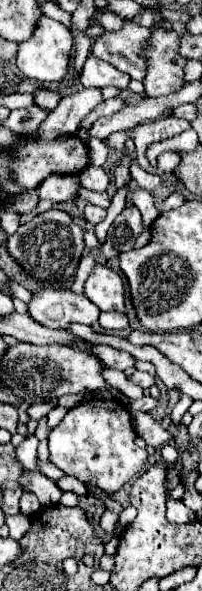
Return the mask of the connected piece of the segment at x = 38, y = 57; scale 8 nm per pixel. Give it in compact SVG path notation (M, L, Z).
M43 16L39 20L39 26L35 28L33 36L27 42L19 44L17 66L29 80L35 80L35 82L41 82L41 84L43 82L61 82L69 72L71 52L73 52L73 36L71 36L71 32L61 22Z

